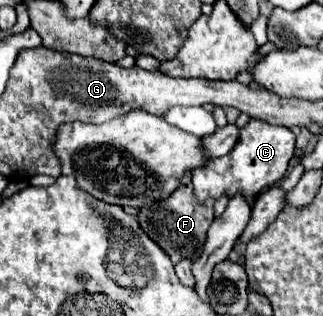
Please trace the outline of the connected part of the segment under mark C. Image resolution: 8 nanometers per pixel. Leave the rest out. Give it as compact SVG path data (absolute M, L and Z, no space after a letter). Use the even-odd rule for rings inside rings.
M250 119L250 123L240 131L240 141L232 149L230 155L210 159L206 167L192 171L192 183L194 183L194 195L200 203L206 199L218 201L220 197L234 197L242 195L246 201L252 201L256 195L260 195L264 189L278 183L288 163L294 155L294 133L288 127L280 125L268 125L260 119Z

